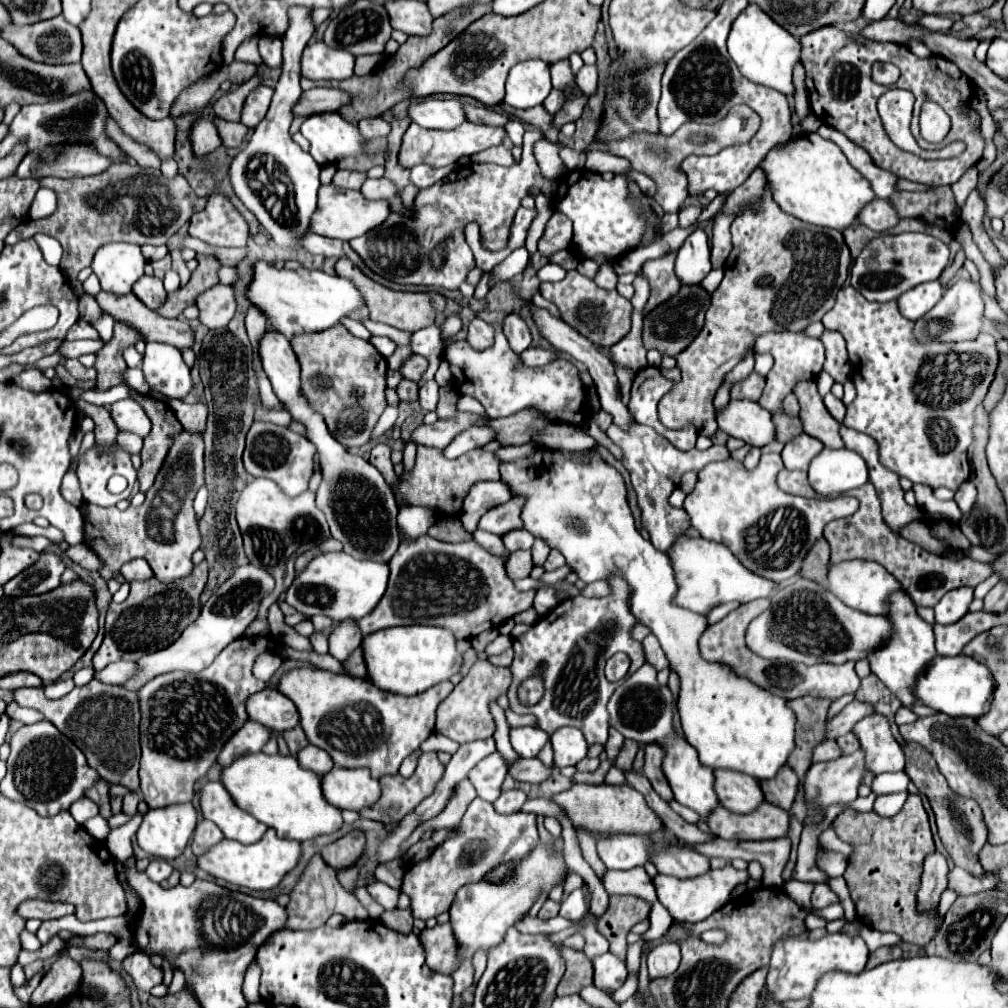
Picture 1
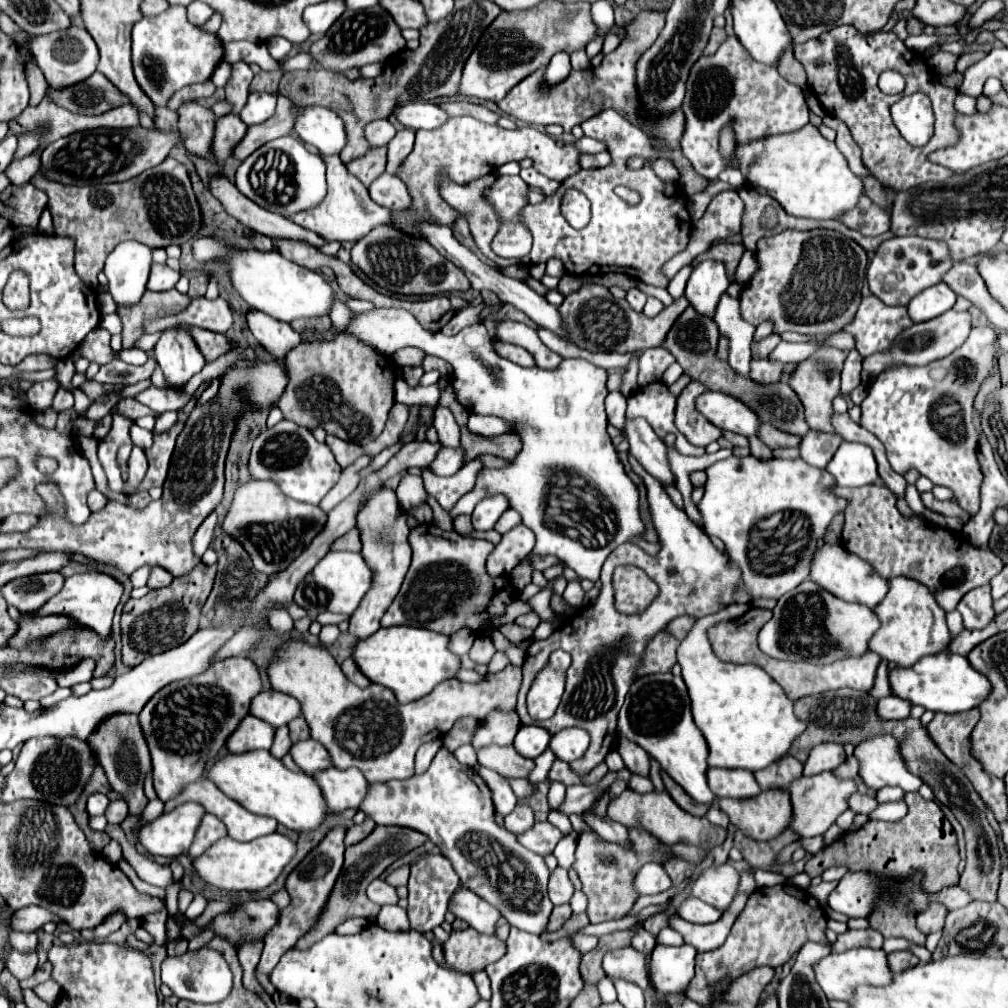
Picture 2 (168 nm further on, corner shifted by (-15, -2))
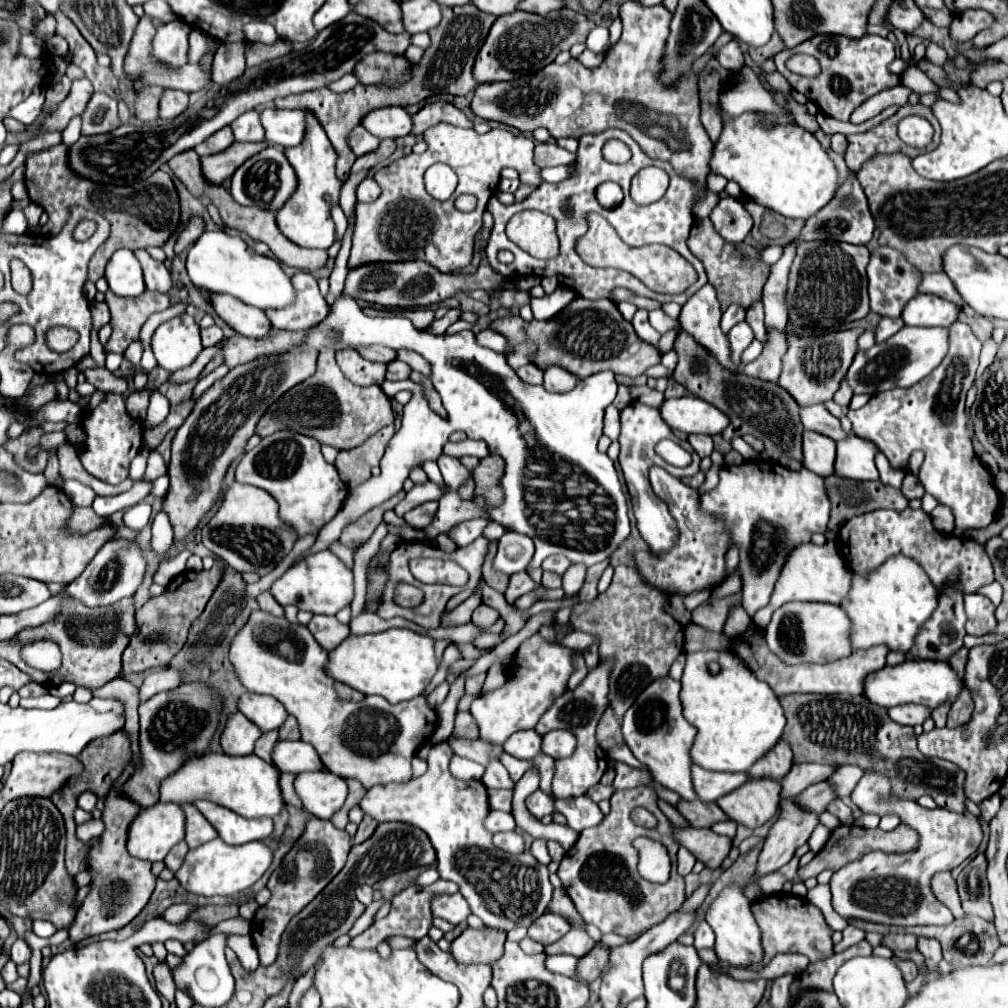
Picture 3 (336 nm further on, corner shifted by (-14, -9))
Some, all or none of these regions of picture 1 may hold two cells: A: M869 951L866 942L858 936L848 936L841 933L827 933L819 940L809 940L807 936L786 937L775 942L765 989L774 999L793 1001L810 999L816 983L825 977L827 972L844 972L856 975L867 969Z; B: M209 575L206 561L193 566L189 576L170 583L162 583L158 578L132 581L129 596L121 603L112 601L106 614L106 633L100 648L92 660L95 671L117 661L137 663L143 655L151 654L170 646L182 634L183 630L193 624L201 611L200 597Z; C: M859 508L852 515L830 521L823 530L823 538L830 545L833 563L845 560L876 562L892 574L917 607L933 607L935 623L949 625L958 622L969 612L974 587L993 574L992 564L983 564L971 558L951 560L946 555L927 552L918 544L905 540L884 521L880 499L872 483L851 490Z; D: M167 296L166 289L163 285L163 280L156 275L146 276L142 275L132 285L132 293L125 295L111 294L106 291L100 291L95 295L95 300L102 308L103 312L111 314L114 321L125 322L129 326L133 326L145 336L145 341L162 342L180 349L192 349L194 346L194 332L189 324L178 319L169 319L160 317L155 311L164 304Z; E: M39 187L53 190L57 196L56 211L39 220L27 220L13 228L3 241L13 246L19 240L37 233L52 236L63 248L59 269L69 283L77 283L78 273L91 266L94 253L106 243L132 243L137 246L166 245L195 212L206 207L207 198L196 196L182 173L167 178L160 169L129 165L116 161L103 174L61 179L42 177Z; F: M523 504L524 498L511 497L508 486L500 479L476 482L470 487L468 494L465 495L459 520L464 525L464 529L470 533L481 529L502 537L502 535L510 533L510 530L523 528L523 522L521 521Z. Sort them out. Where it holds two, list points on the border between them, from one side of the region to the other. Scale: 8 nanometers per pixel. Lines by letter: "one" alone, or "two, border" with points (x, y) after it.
A: one
B: one
C: two, border (973, 587), (968, 585), (955, 587), (948, 591), (933, 607)
D: two, border (132, 293), (143, 302), (154, 311)
E: one
F: two, border (511, 499), (491, 507), (478, 520), (477, 528)

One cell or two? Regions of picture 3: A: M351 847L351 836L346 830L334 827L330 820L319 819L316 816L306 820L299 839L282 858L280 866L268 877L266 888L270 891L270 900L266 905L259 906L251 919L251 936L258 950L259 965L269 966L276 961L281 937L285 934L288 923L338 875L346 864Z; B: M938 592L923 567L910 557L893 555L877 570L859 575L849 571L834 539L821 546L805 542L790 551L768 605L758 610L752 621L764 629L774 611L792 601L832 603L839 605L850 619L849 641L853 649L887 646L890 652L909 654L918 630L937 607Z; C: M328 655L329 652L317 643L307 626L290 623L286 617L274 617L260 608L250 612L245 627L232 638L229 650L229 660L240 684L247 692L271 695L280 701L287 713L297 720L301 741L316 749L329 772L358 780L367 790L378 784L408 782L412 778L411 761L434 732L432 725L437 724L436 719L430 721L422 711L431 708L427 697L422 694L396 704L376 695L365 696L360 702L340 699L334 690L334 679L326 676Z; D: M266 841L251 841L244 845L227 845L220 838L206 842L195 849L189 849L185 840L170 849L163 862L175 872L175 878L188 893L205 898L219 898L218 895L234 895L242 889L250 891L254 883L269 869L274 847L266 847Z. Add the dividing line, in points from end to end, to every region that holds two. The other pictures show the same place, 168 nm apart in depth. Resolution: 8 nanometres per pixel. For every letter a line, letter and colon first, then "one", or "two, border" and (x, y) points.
A: one
B: two, border (853, 574), (849, 584), (849, 591), (838, 604)
C: one
D: two, border (189, 849), (182, 861), (175, 872)

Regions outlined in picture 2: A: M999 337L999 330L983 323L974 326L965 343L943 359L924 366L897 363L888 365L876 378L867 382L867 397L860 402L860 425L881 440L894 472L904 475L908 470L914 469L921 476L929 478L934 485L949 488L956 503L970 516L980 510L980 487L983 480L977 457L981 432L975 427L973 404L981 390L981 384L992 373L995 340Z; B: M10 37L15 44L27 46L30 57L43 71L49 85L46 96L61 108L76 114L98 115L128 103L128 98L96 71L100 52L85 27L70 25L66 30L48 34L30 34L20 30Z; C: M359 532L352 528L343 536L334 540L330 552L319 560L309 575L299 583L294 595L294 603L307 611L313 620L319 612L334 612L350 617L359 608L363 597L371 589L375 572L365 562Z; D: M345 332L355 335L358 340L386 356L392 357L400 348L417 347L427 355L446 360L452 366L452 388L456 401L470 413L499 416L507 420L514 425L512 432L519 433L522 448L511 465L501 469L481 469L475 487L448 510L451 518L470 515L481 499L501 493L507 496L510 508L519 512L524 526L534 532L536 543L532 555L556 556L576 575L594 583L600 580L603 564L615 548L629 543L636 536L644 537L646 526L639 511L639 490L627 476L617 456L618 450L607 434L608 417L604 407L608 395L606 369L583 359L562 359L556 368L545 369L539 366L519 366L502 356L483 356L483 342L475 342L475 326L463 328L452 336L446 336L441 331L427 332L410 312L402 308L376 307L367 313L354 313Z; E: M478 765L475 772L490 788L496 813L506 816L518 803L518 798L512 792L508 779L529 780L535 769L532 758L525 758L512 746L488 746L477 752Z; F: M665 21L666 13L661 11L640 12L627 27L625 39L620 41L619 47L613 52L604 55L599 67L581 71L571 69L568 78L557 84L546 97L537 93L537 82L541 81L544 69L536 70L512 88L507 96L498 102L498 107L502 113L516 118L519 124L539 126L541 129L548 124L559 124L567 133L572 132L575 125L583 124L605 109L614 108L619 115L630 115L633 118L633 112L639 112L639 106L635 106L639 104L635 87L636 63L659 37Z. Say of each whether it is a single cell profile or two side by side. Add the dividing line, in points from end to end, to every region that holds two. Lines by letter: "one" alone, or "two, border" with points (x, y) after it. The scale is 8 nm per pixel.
A: one
B: two, border (95, 71), (88, 77), (71, 85), (60, 88), (49, 85)
C: two, border (330, 551), (351, 550), (359, 553)
D: one
E: two, border (478, 765), (481, 764), (495, 769), (507, 779)
F: one

